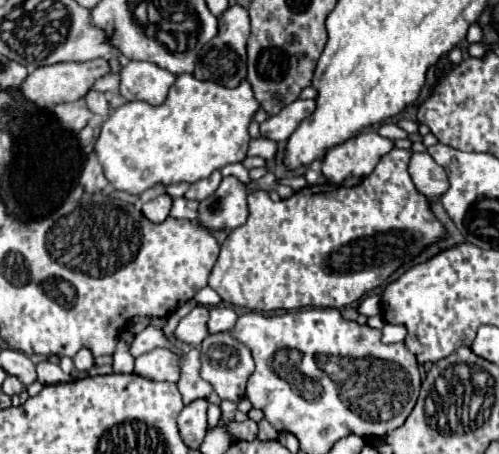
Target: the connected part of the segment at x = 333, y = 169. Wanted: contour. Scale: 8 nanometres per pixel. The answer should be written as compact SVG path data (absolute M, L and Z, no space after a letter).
M374 129L362 131L350 139L350 143L340 143L326 153L326 159L322 159L322 173L334 185L340 185L354 173L364 173L366 177L392 147L392 141L380 137Z

